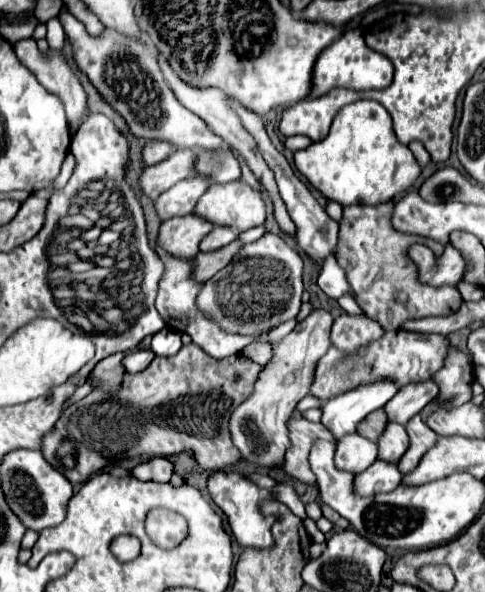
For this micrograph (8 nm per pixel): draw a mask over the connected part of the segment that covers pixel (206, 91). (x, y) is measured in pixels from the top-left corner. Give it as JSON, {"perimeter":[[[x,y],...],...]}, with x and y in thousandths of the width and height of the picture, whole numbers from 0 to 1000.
{"perimeter":[[[332,98],[328,108],[332,108],[332,118],[336,118],[336,125],[340,125],[340,135],[344,135],[344,142],[353,145],[357,159],[365,162],[365,169],[369,169],[381,182],[390,182],[398,193],[406,193],[410,199],[419,199],[423,209],[435,216],[439,226],[452,226],[452,230],[464,236],[464,243],[472,243],[476,250],[485,250],[485,253],[505,267],[509,280],[518,284],[518,291],[526,294],[526,301],[542,311],[542,321],[546,321],[551,334],[555,334],[559,345],[563,345],[563,361],[567,361],[567,372],[571,372],[575,385],[579,385],[588,395],[608,399],[608,378],[600,375],[600,365],[592,361],[592,351],[584,348],[584,338],[575,334],[575,321],[571,321],[571,311],[567,311],[567,294],[559,294],[559,284],[551,280],[542,260],[534,260],[534,253],[526,253],[526,236],[518,233],[518,226],[509,226],[509,220],[501,220],[501,209],[493,206],[493,196],[476,186],[476,179],[468,179],[464,159],[460,159],[456,152],[447,152],[447,149],[414,149],[414,152],[410,152],[410,149],[398,149],[398,145],[381,142],[377,135],[369,135],[369,128],[361,128],[361,122],[357,122],[353,111],[344,108],[344,101]]]}

